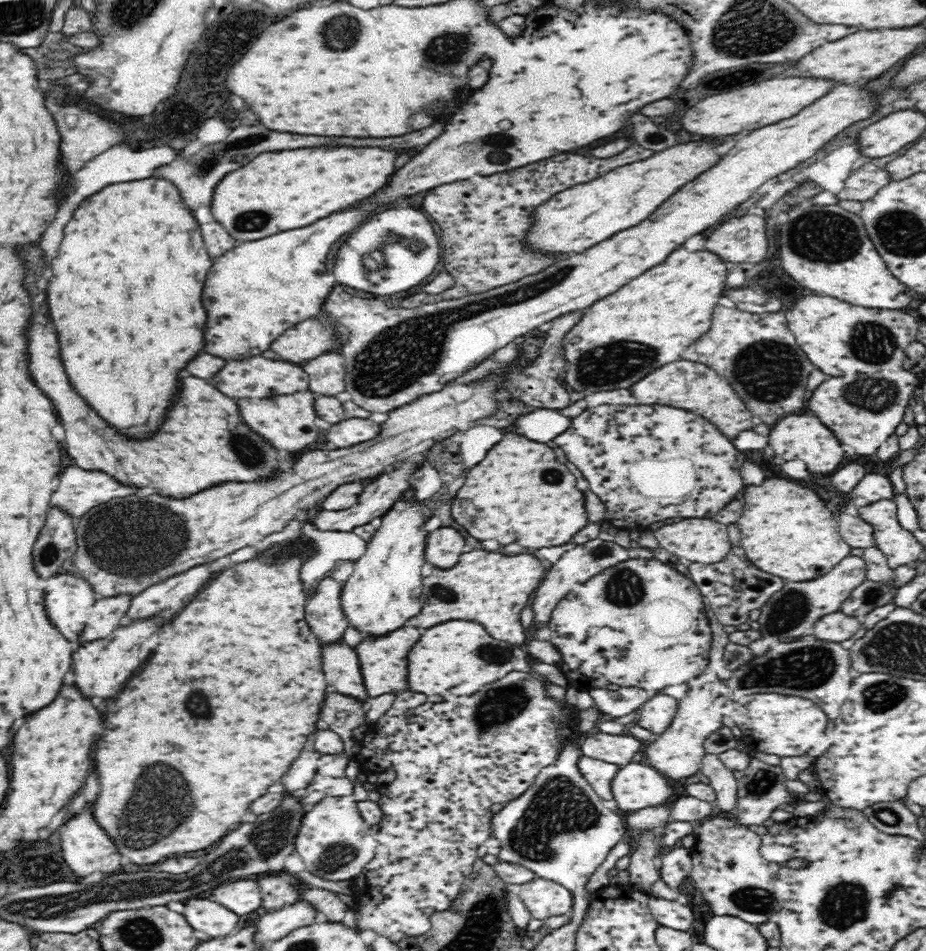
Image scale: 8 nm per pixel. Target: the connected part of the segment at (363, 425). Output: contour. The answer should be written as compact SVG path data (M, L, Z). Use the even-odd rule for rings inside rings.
M347 418L332 424L330 430L323 432L322 439L330 442L332 448L348 448L354 444L372 440L378 436L378 423L363 418Z

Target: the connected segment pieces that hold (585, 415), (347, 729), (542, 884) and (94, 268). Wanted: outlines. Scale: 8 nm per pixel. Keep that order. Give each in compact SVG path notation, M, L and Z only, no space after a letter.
M660 404L588 406L554 442L566 452L568 460L582 470L584 478L590 482L590 490L606 505L605 522L627 531L641 530L642 526L666 518L713 519L714 514L744 488L740 478L744 454L738 452L714 424L680 408Z
M339 692L328 694L322 704L322 720L328 724L330 730L341 736L343 752L348 759L360 752L360 744L354 740L352 730L365 724L368 708L369 705L364 700Z
M536 877L521 884L520 898L532 919L546 921L551 916L568 916L572 909L572 893L553 880Z
M146 178L146 180L134 180L134 182L122 182L122 184L110 184L96 192L94 196L86 198L74 212L72 220L66 224L62 244L58 248L56 260L52 260L52 272L56 276L50 278L48 286L48 302L50 302L50 316L54 320L58 338L60 338L60 348L62 348L62 362L66 366L68 378L74 386L74 390L88 400L88 404L112 426L116 426L122 434L136 436L146 432L148 428L144 422L148 418L164 420L170 404L174 402L174 396L178 392L178 370L186 366L188 360L192 360L202 348L204 348L204 334L206 324L206 310L202 306L202 288L206 282L206 274L212 268L213 260L208 260L208 251L202 240L200 226L192 212L184 206L184 200L178 192L178 188L162 178Z

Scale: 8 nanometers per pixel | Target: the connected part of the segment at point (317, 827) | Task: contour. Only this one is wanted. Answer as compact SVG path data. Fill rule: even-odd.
M351 796L327 797L305 814L296 834L295 850L303 858L308 872L326 880L353 880L375 856L375 842L369 832L370 825L364 821Z

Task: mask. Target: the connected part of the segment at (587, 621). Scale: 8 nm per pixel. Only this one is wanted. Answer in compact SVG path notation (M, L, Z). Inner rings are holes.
M631 555L628 560L606 568L574 588L552 612L548 630L550 643L562 657L558 668L570 685L585 691L618 684L656 694L666 686L688 684L689 680L700 676L710 662L712 631L703 600L698 585L670 564L655 557L643 559Z

